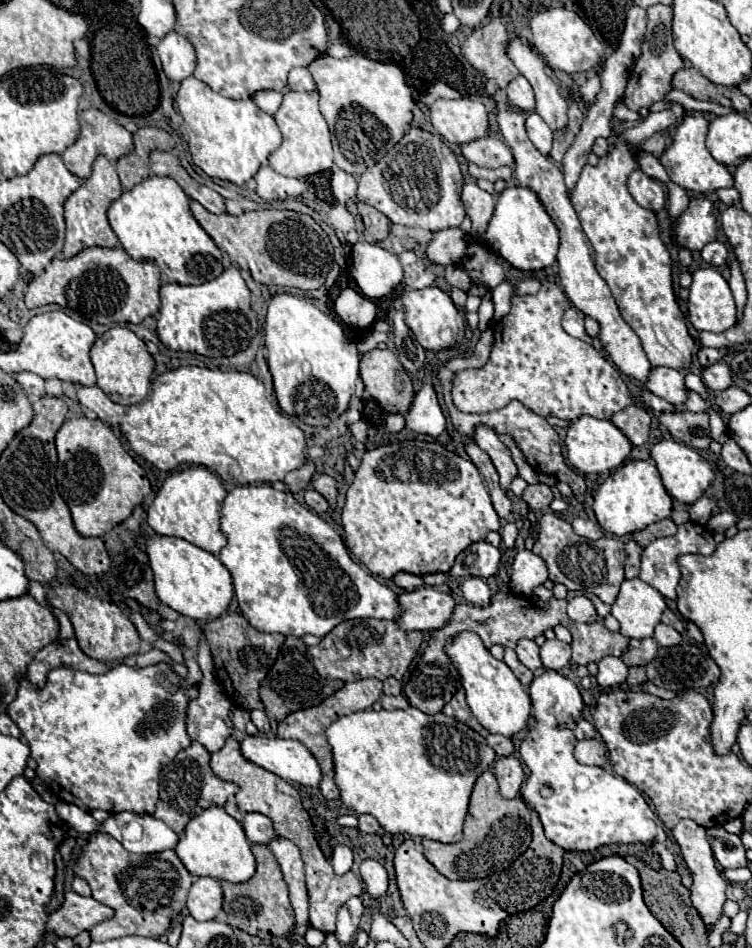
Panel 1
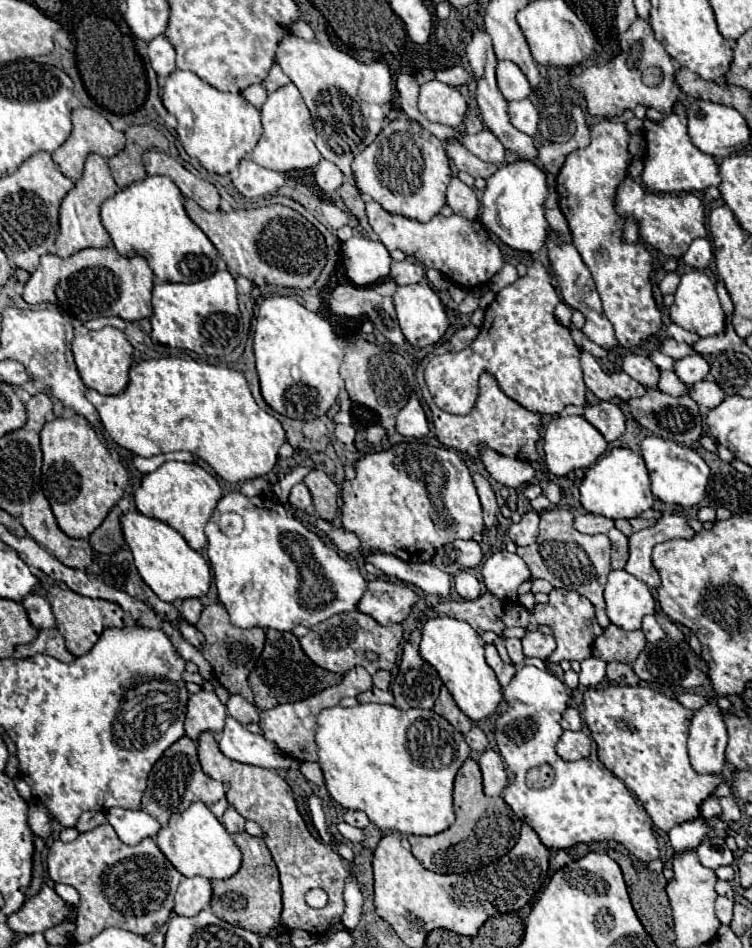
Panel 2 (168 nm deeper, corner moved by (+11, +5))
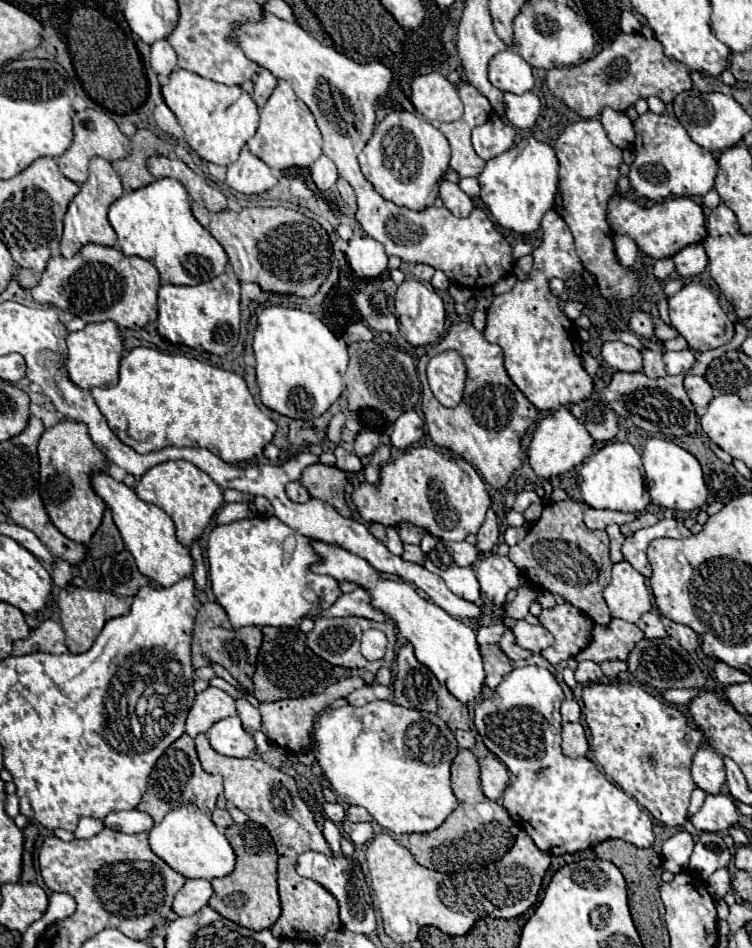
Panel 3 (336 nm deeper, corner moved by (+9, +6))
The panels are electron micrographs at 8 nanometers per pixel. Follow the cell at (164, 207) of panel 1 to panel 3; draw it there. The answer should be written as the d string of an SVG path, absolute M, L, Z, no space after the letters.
M158 179L122 195L110 205L108 221L118 235L122 253L152 261L166 283L198 285L224 273L228 263L222 245L194 219L188 193L176 179Z

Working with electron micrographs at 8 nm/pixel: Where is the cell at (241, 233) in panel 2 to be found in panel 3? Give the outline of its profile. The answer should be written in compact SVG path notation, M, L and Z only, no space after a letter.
M192 201L198 223L224 247L240 281L254 281L264 291L312 297L330 273L330 239L320 223L286 207L248 207L240 213L212 213Z

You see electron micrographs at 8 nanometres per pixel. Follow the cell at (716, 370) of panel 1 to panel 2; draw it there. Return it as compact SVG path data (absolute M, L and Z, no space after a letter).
M692 354L692 356L684 356L684 358L676 360L674 372L686 386L692 386L694 382L700 382L708 376L710 366L700 354Z

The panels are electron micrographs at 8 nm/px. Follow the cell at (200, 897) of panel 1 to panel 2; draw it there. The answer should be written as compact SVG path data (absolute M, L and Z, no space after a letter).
M202 876L184 878L176 892L174 912L178 916L194 916L210 906L210 898L212 898L212 888L208 878Z

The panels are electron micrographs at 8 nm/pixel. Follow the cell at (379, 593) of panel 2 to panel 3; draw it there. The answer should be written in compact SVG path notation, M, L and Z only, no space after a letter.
M354 589L352 593L342 595L330 609L322 611L324 617L348 617L348 615L356 615L356 617L366 617L372 621L386 621L388 617L384 617L384 613L380 613L380 609L372 607L368 591L366 589Z

